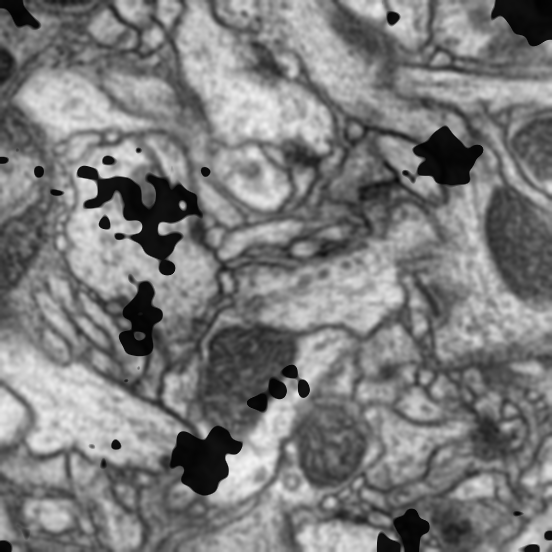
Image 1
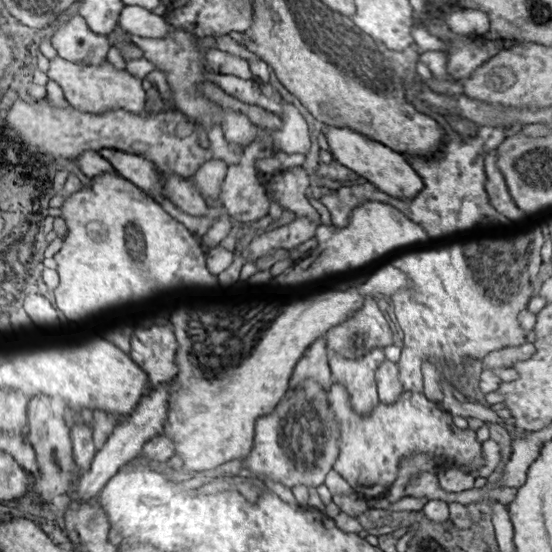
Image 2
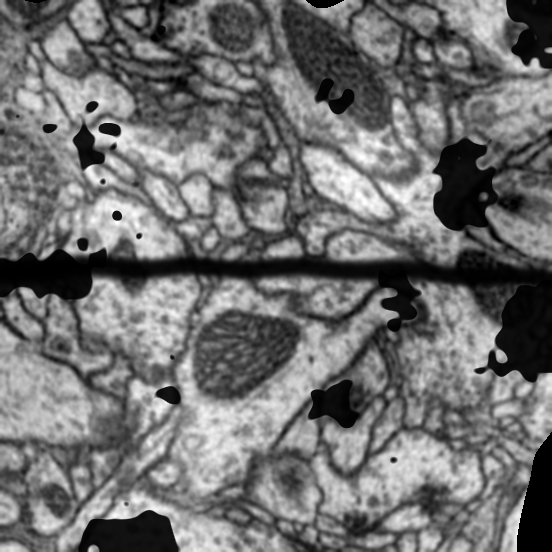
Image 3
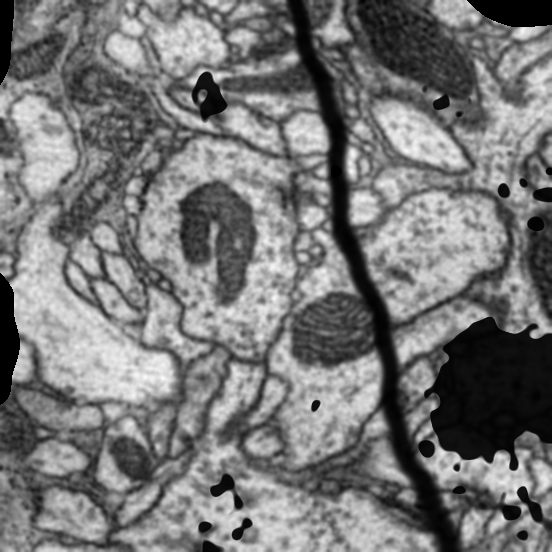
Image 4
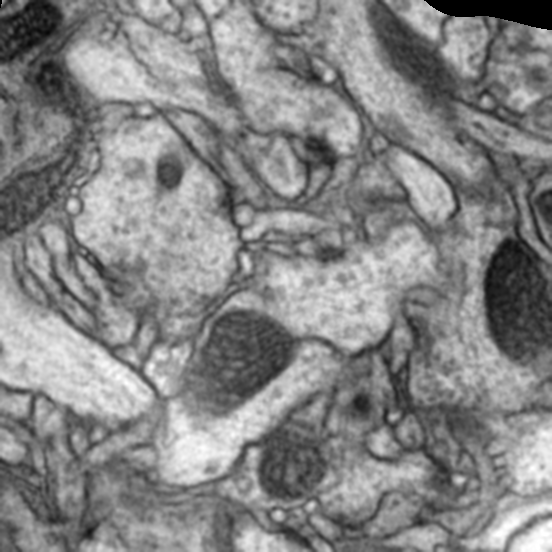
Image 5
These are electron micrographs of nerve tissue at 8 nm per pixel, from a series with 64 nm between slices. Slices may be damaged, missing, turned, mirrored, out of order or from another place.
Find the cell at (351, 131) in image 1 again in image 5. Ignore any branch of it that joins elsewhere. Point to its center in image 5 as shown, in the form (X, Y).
(380, 144)

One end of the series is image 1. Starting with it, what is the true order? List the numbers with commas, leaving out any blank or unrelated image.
1, 5, 2, 3, 4

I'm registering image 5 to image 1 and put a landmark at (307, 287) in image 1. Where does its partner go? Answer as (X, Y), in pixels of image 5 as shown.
(307, 291)

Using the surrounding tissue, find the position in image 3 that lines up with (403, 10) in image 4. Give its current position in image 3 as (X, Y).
(325, 33)

